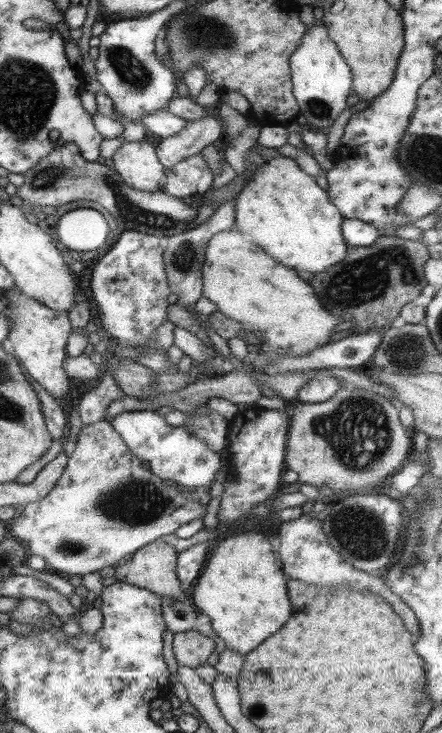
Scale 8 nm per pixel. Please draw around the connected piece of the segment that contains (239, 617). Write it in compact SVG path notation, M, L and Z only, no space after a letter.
M239 534L230 536L216 544L207 556L205 568L198 578L189 601L199 614L208 616L214 632L222 638L226 648L238 655L246 656L262 644L266 638L273 636L290 620L292 604L289 600L287 580L281 565L276 563L272 545L262 534Z

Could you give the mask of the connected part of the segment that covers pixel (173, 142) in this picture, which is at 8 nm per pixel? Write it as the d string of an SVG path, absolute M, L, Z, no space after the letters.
M209 116L203 120L187 122L186 127L171 138L162 139L157 146L157 156L167 174L176 164L201 153L223 135L224 124L219 118Z

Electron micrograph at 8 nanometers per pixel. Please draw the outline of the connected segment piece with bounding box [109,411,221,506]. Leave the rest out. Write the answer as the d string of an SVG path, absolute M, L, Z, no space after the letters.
M128 411L116 414L109 422L124 439L130 450L150 464L152 471L162 480L173 480L180 486L180 494L202 506L210 502L210 486L220 470L220 454L198 435L188 433L184 427L166 423L164 411Z

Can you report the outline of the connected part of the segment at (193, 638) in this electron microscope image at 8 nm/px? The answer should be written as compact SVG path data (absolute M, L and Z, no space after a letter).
M191 629L174 634L173 647L177 663L195 669L207 663L206 660L216 649L216 642Z

